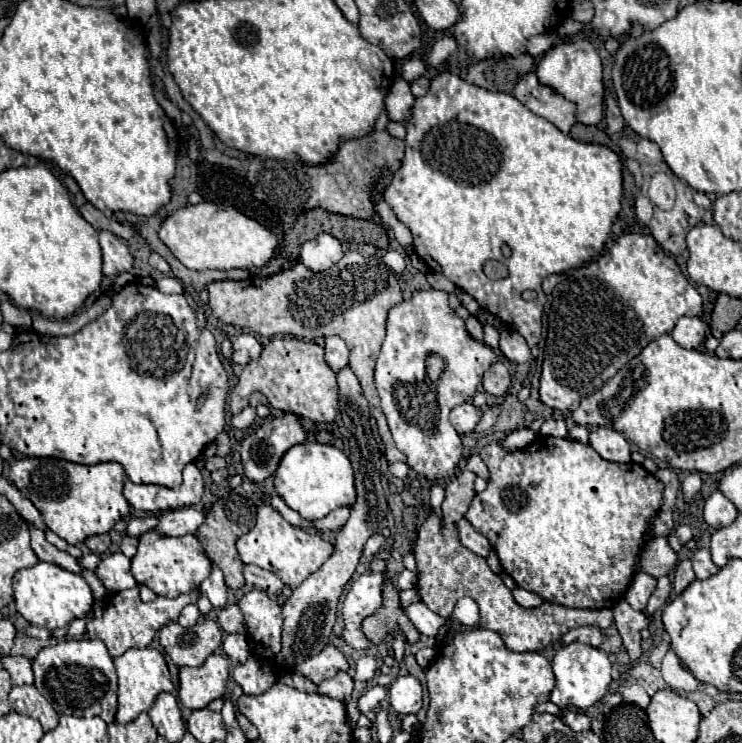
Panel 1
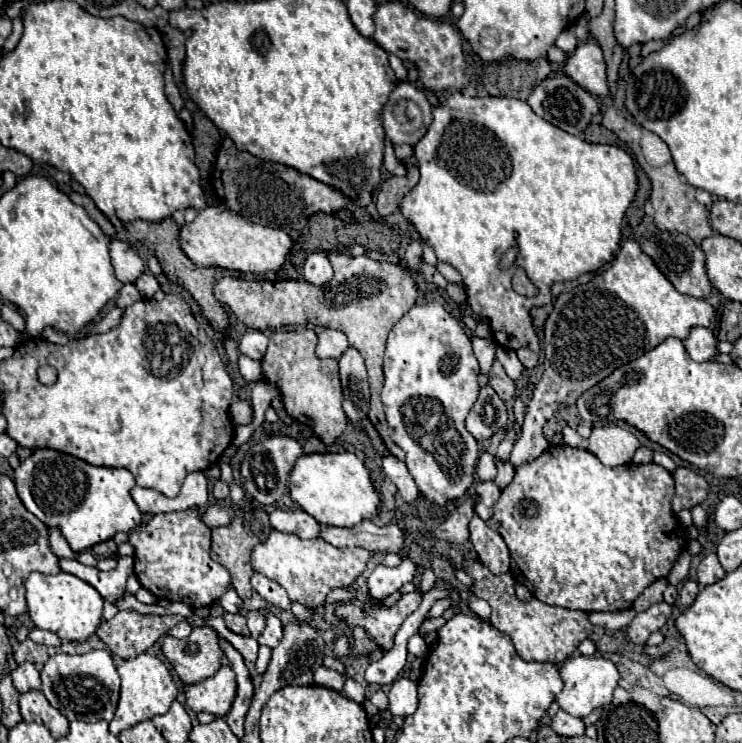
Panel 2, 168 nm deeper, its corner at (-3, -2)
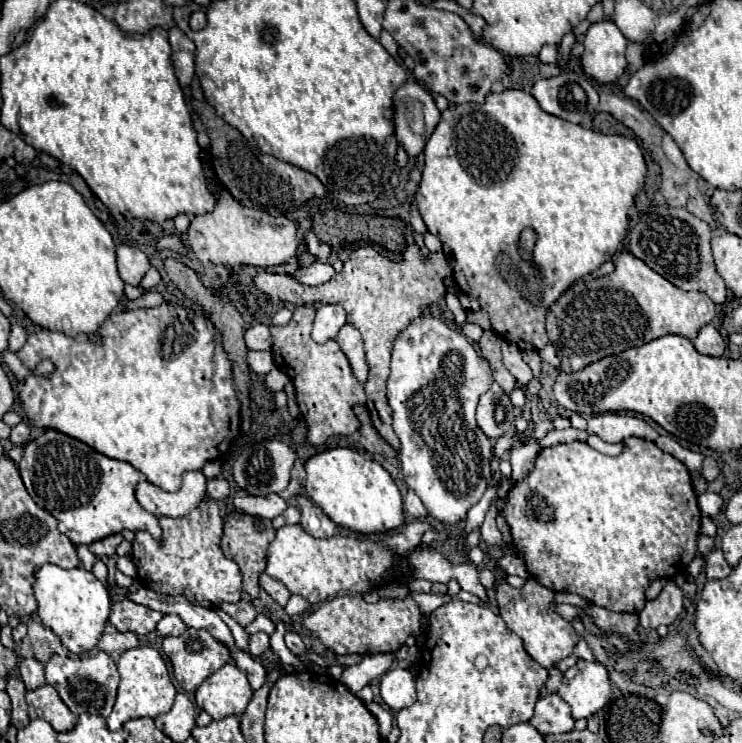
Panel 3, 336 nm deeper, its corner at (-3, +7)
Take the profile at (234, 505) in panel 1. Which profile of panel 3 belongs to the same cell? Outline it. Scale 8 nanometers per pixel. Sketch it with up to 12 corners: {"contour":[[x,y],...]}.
{"contour":[[232,513],[222,553],[242,571],[244,593],[258,597],[258,575],[274,539],[270,519]]}

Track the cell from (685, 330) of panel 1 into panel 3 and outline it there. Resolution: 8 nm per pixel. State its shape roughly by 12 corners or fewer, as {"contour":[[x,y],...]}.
{"contour":[[712,325],[698,331],[698,353],[722,357],[726,343]]}

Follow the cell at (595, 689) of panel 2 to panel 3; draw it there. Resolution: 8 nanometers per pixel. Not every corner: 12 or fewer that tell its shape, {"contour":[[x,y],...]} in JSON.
{"contour":[[578,659],[558,695],[574,719],[594,715],[612,697],[608,669]]}

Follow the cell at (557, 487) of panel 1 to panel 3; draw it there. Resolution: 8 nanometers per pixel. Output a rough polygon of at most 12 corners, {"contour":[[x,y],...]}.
{"contour":[[652,441],[538,453],[502,515],[550,591],[638,613],[696,557]]}

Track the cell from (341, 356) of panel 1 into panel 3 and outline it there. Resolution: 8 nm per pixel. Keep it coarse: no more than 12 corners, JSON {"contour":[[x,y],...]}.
{"contour":[[322,305],[316,311],[312,339],[336,339],[346,325],[340,305]]}

